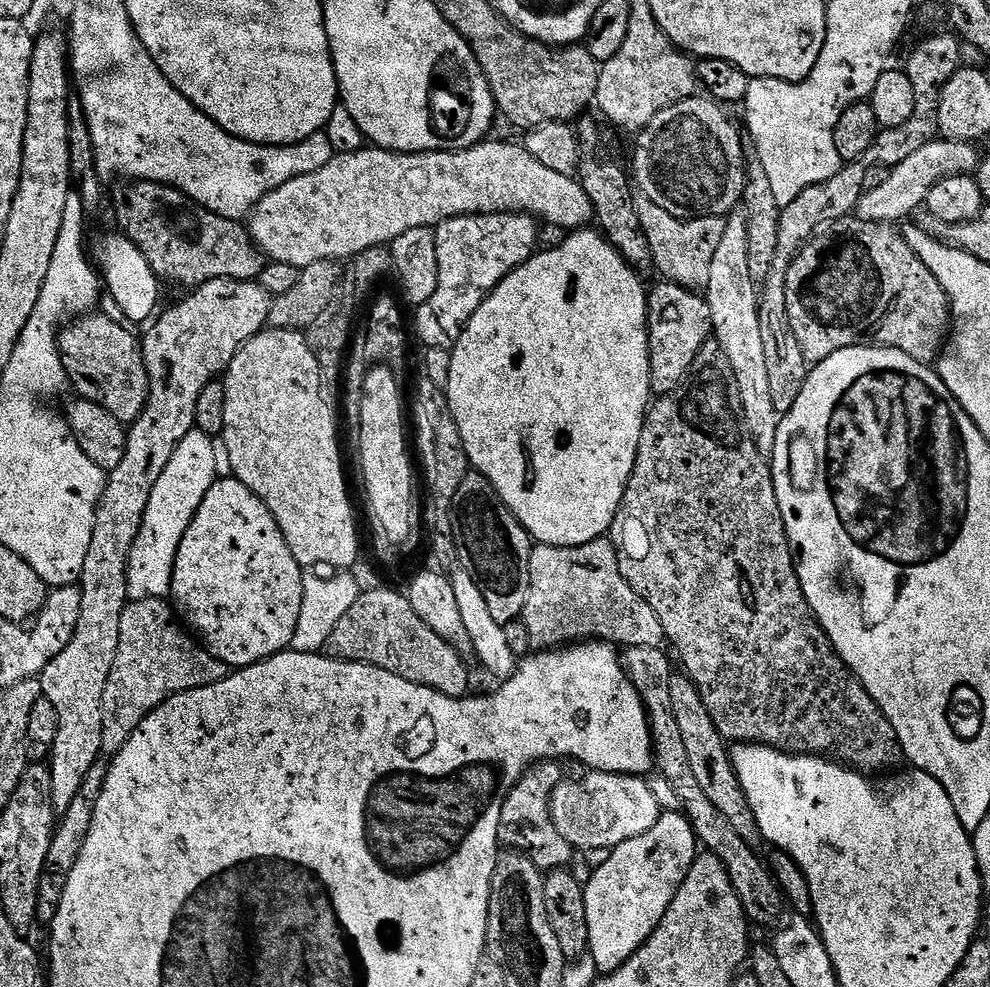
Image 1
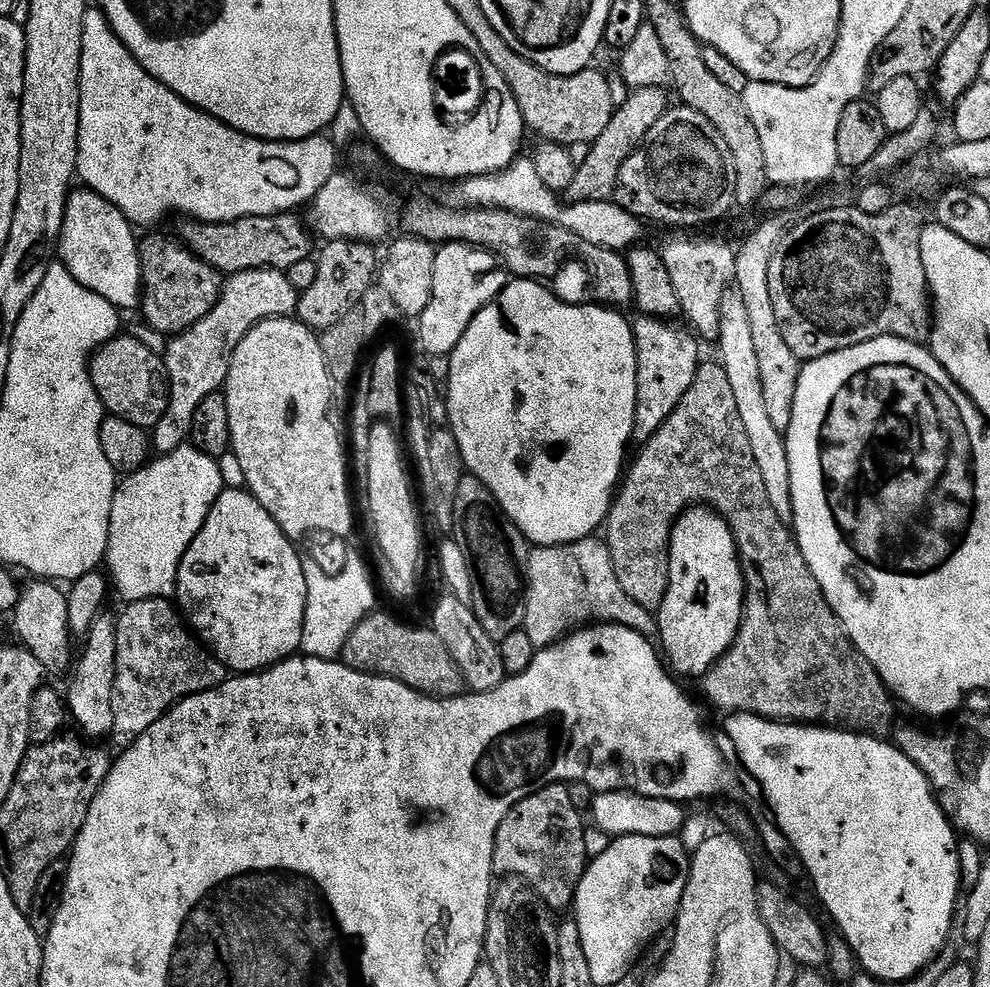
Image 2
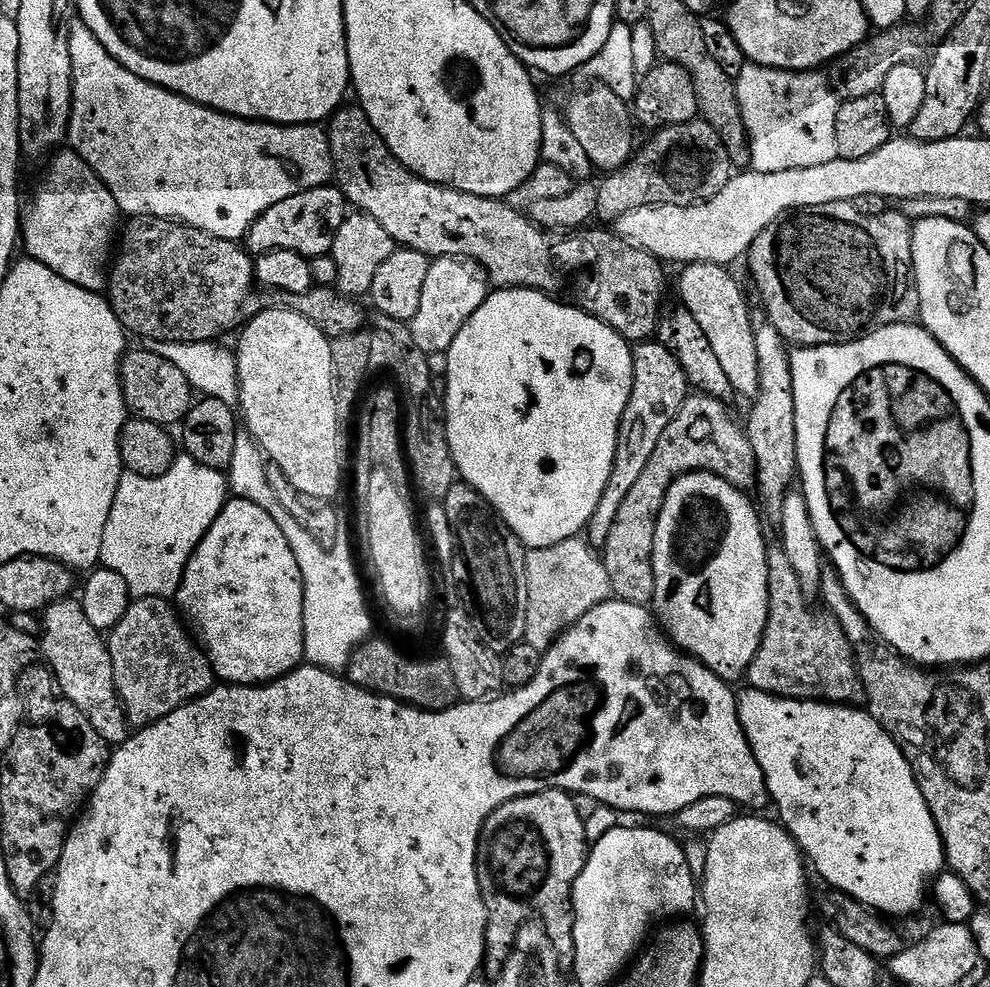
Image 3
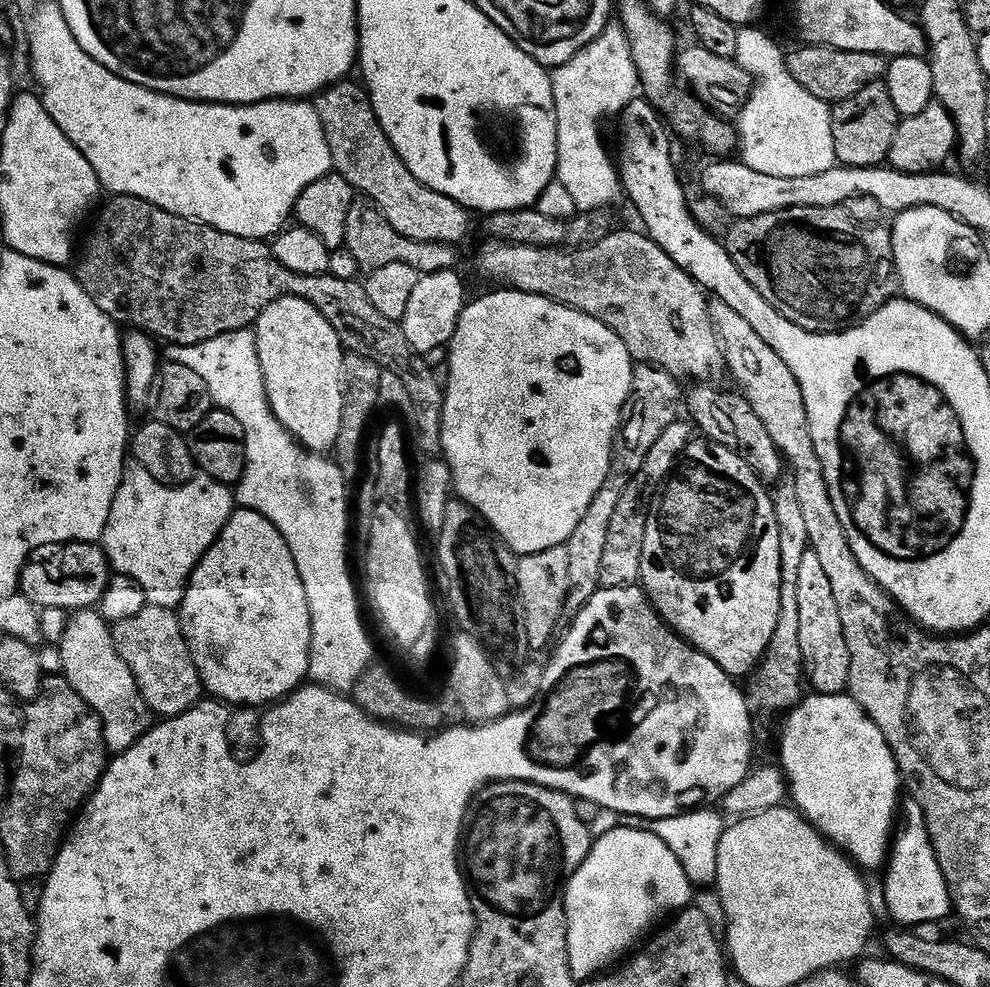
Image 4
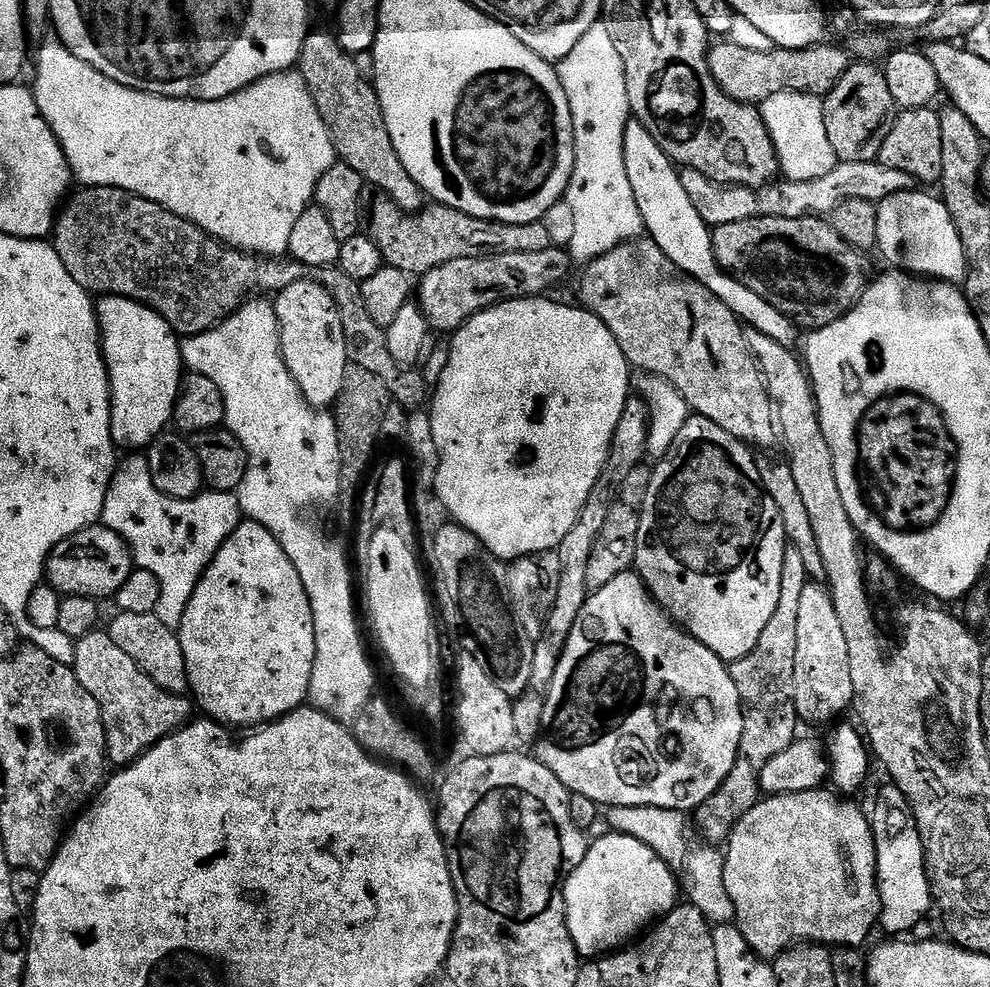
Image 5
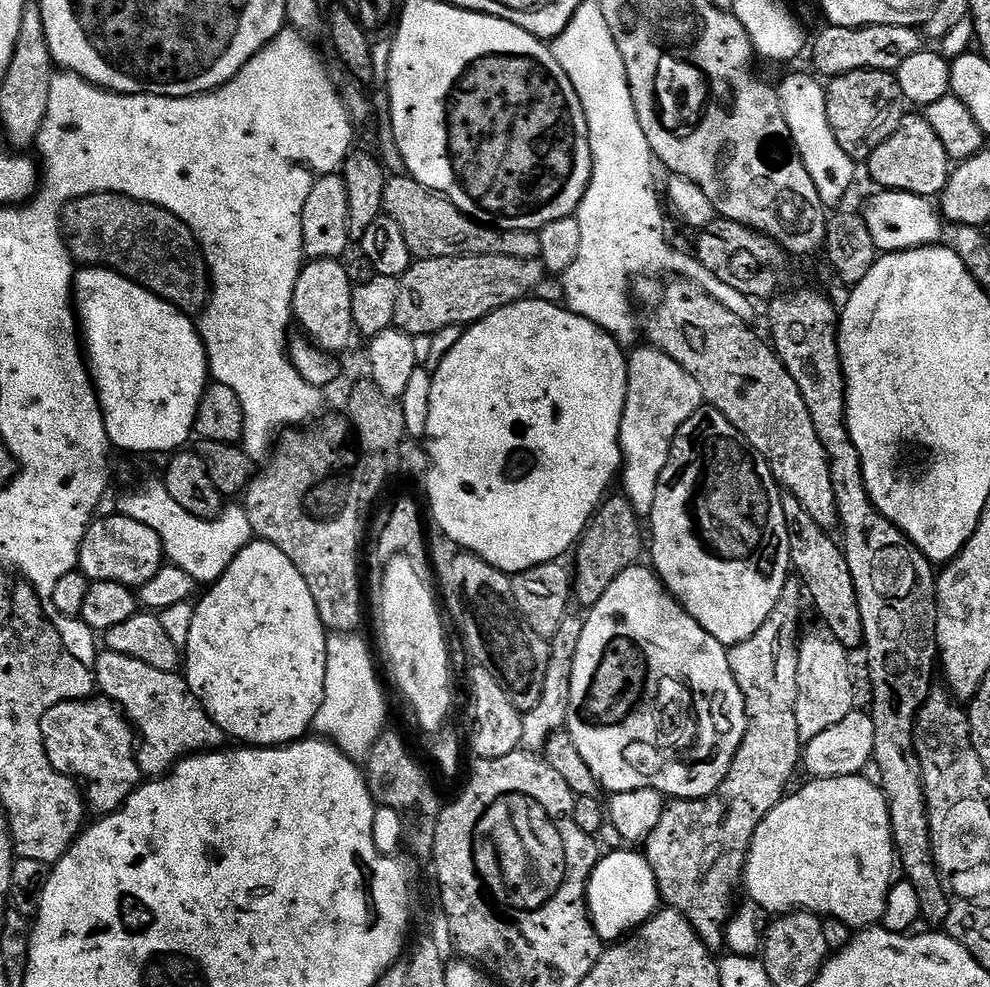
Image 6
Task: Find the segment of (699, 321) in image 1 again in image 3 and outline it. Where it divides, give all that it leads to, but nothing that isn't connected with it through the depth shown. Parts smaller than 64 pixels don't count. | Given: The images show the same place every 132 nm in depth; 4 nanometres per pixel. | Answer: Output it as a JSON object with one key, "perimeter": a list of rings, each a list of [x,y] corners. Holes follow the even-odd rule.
{"perimeter":[[[650,339],[637,343],[632,348],[632,393],[626,402],[626,410],[622,414],[618,430],[610,482],[606,482],[606,490],[602,490],[602,498],[598,498],[598,510],[594,510],[586,529],[586,539],[593,548],[603,549],[606,538],[610,538],[614,517],[618,515],[626,494],[630,494],[630,489],[638,482],[638,478],[642,478],[650,463],[650,454],[654,454],[654,446],[658,446],[658,438],[662,438],[666,426],[674,422],[678,410],[682,410],[689,395],[690,385],[686,374],[678,358],[670,354],[666,346]]]}

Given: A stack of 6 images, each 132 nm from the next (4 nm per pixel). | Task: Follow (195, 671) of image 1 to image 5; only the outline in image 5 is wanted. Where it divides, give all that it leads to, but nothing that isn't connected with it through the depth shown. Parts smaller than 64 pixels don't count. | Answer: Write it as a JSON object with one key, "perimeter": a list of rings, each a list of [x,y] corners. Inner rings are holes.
{"perimeter":[[[120,612],[113,618],[112,625],[107,625],[106,631],[121,650],[126,650],[126,654],[130,654],[134,662],[138,662],[140,669],[150,679],[162,686],[162,690],[172,692],[175,696],[183,696],[189,691],[188,663],[177,629],[163,624],[159,615]]]}

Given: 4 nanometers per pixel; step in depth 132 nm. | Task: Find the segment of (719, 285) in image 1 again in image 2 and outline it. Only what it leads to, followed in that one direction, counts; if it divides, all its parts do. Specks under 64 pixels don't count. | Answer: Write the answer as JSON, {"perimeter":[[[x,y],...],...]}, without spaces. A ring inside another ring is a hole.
{"perimeter":[[[729,290],[724,294],[724,304],[720,307],[718,347],[718,360],[724,365],[726,378],[730,378],[734,398],[738,398],[738,414],[746,426],[746,435],[750,438],[750,447],[754,450],[754,458],[758,462],[758,471],[762,474],[766,494],[770,494],[770,502],[774,505],[774,510],[778,510],[778,518],[785,522],[791,521],[792,490],[786,436],[776,429],[774,422],[770,422],[766,410],[766,397],[762,394],[762,369],[758,366],[758,353],[754,350],[754,334],[750,334],[750,317],[746,315],[746,305],[736,290]]]}

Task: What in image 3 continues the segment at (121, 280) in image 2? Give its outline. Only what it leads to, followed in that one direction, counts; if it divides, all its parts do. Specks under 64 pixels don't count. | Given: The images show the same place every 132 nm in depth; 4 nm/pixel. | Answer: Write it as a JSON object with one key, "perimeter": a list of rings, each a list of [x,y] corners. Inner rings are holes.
{"perimeter":[[[60,150],[51,157],[52,165],[48,168],[48,177],[36,196],[32,205],[25,207],[22,212],[22,248],[25,248],[31,259],[42,262],[54,270],[54,274],[62,274],[66,282],[74,282],[74,286],[82,286],[91,292],[103,293],[110,271],[110,261],[114,256],[114,241],[118,236],[116,216],[121,215],[120,205],[114,194],[90,170],[90,166],[71,150]]]}

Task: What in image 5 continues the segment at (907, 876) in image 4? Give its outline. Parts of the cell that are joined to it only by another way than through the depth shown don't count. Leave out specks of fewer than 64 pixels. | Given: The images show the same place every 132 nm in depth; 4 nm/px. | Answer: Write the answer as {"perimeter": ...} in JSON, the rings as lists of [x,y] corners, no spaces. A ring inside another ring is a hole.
{"perimeter":[[[891,782],[885,783],[886,786],[876,796],[876,805],[870,808],[870,819],[872,821],[872,832],[876,836],[876,883],[880,885],[880,922],[879,927],[885,928],[888,932],[896,932],[892,934],[908,934],[912,927],[927,914],[928,911],[933,911],[934,897],[932,894],[932,881],[928,878],[928,861],[924,859],[924,839],[920,833],[920,827],[916,824],[916,815],[910,806],[910,802],[906,798],[906,794],[902,794],[902,790],[897,784]]]}

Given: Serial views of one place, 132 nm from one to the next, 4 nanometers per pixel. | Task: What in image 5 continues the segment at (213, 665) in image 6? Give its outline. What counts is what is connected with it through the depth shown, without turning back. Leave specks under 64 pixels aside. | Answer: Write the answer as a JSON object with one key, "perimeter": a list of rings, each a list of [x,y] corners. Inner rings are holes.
{"perimeter":[[[245,519],[232,531],[193,590],[178,635],[188,663],[188,687],[205,717],[225,726],[267,726],[308,700],[316,662],[314,614],[294,562],[266,526]]]}

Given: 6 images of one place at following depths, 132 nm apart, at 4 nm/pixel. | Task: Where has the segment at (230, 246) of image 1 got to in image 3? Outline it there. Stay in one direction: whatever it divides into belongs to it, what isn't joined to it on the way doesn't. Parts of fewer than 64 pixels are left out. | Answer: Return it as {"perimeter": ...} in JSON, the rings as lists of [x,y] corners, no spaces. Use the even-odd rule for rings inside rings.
{"perimeter":[[[331,183],[321,184],[305,192],[282,198],[278,206],[270,206],[252,223],[246,237],[246,248],[253,257],[261,256],[274,250],[290,250],[300,256],[309,258],[326,256],[331,253],[338,226],[350,215],[348,199],[340,192],[339,187]]]}

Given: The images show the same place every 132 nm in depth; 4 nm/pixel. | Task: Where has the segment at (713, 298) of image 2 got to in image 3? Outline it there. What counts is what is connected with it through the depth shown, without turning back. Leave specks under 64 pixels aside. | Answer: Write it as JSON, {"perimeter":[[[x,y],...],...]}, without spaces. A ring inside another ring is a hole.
{"perimeter":[[[689,264],[681,272],[679,303],[688,307],[706,338],[710,338],[710,350],[714,350],[726,378],[730,378],[733,393],[741,392],[747,398],[759,396],[762,377],[758,350],[754,350],[752,312],[739,282],[723,264]]]}

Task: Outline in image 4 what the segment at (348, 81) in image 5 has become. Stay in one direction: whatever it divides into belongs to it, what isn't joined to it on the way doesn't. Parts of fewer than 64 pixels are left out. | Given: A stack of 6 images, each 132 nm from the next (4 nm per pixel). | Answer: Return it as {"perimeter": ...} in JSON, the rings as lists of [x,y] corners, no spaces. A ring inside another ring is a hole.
{"perimeter":[[[341,82],[324,89],[319,96],[315,97],[316,113],[322,118],[322,130],[326,134],[326,142],[330,146],[332,155],[332,167],[365,201],[371,202],[394,230],[402,234],[402,238],[414,238],[418,242],[438,242],[439,244],[451,244],[460,246],[460,243],[472,232],[473,213],[462,207],[454,198],[446,198],[446,194],[438,194],[438,190],[430,190],[402,162],[398,150],[386,138],[386,130],[378,122],[374,114],[374,106],[368,101],[368,93],[359,83],[348,84]]]}

